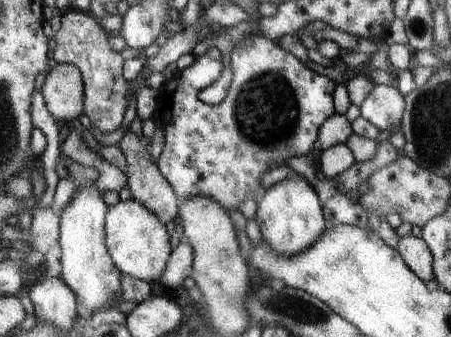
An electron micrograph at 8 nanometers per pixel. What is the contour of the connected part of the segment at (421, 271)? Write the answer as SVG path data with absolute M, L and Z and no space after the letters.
M412 234L398 241L396 250L400 253L406 266L424 282L434 280L433 256L428 245L422 238L416 238Z

